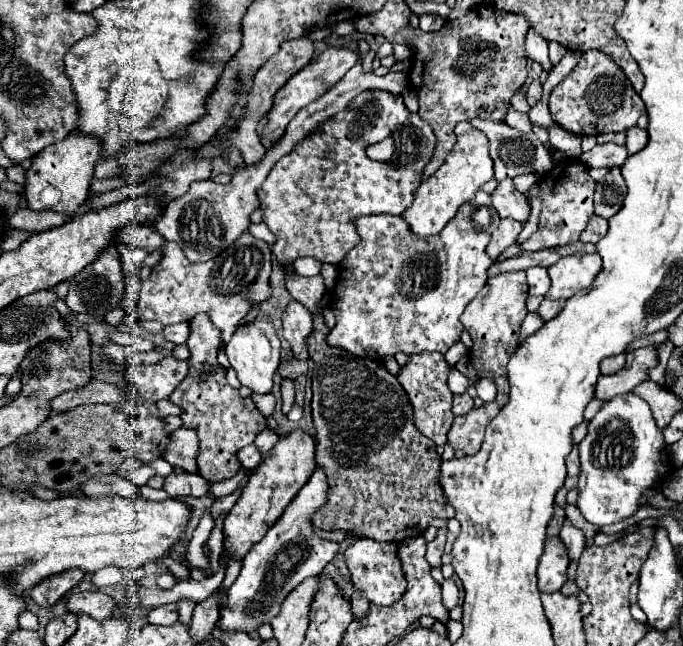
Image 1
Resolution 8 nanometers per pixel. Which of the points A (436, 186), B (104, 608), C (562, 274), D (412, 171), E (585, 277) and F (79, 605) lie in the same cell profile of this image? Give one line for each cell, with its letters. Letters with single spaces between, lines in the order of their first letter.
A
B F
C E
D

